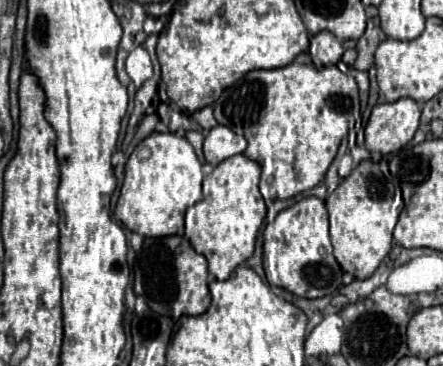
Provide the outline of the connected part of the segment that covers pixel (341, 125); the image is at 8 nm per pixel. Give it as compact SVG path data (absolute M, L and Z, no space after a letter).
M301 53L293 63L285 67L249 71L245 77L223 91L223 95L215 101L213 111L217 123L239 125L243 129L243 135L249 143L245 155L261 165L261 195L265 201L271 201L289 199L321 183L339 149L341 139L347 135L347 111L351 107L359 107L359 91L355 79L341 73L335 65L315 69L309 61L309 55Z

